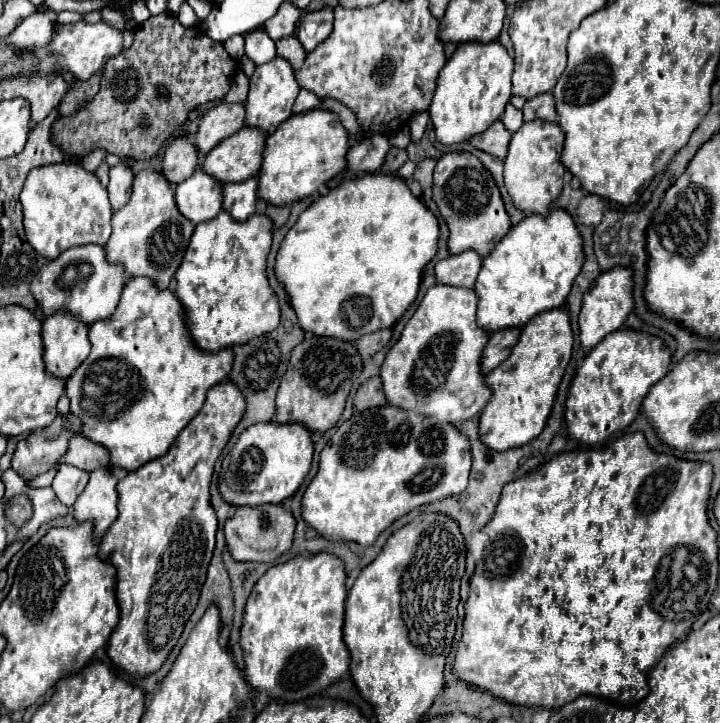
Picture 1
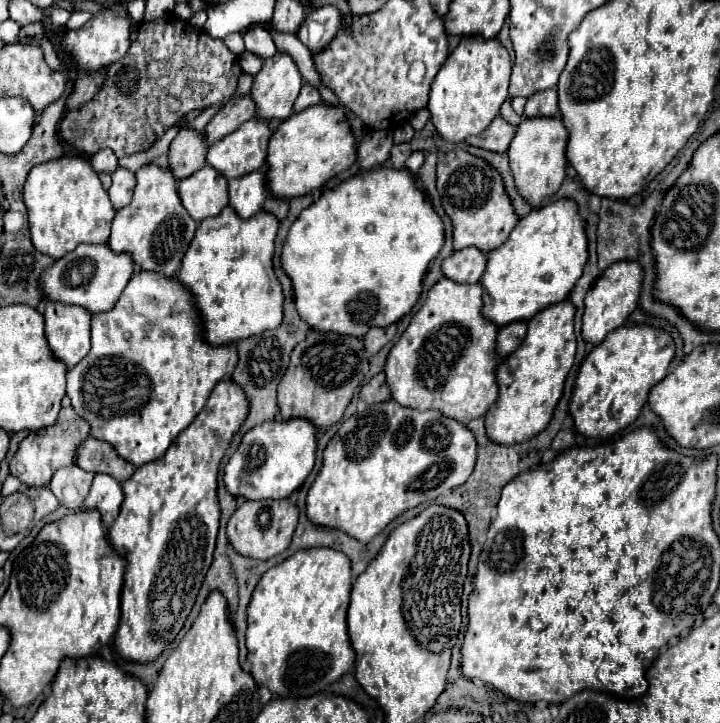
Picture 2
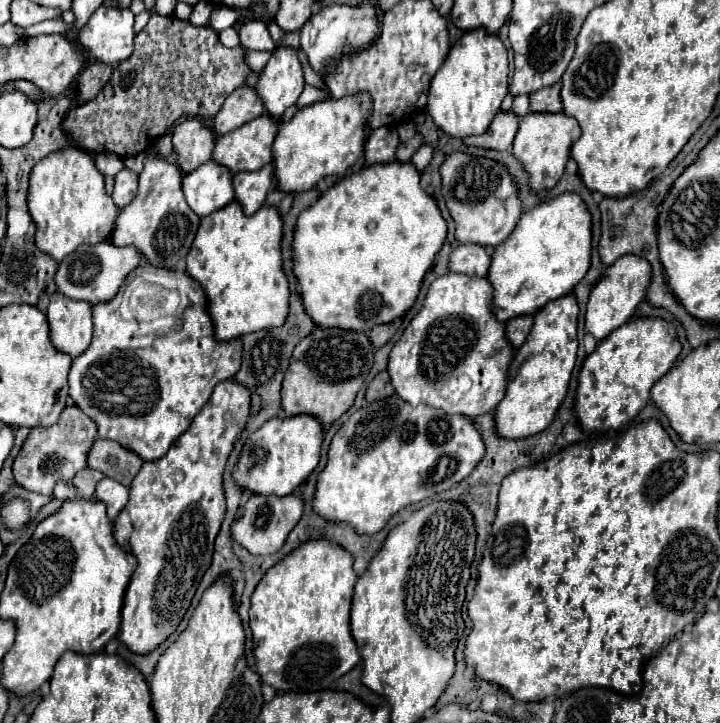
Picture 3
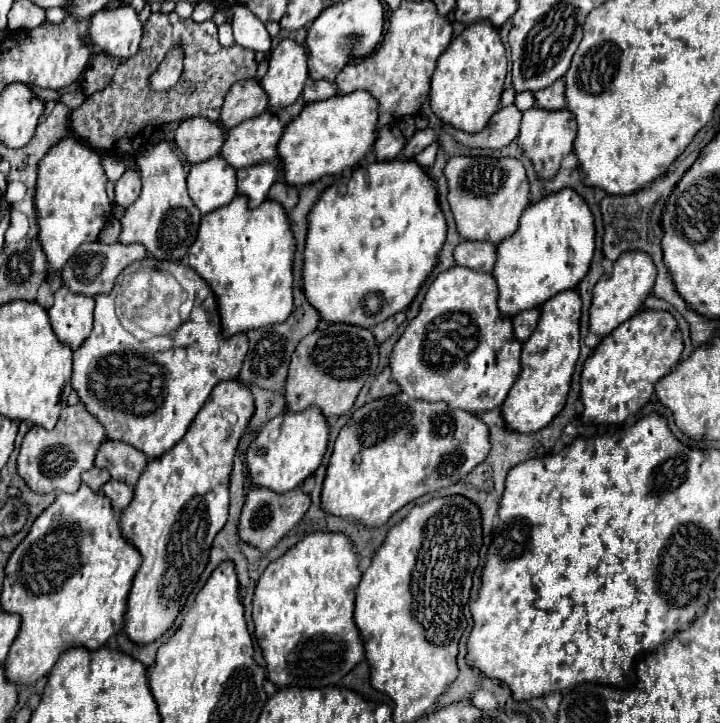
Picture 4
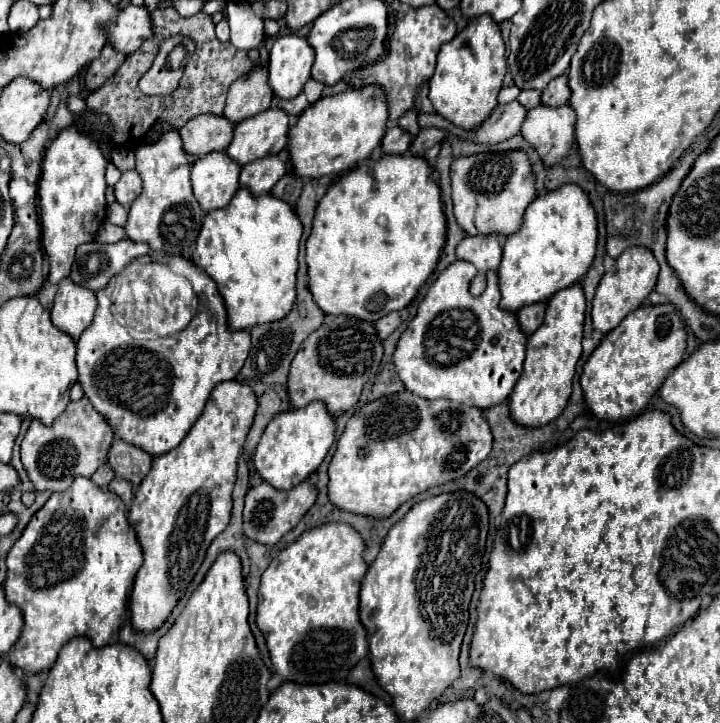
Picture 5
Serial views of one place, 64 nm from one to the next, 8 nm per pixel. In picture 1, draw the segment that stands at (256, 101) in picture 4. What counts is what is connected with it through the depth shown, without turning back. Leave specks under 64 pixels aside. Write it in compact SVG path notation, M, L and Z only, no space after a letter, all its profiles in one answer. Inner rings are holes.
M244 102L240 104L218 104L210 108L200 122L200 130L194 138L200 154L210 152L218 142L232 136L244 126Z

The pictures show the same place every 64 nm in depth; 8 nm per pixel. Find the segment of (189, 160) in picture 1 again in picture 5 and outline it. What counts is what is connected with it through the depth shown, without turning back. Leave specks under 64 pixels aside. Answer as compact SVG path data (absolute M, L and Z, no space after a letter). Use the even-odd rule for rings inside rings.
M196 116L186 126L180 128L184 150L198 158L214 150L224 150L224 146L232 142L234 126L236 124L230 122L226 116Z

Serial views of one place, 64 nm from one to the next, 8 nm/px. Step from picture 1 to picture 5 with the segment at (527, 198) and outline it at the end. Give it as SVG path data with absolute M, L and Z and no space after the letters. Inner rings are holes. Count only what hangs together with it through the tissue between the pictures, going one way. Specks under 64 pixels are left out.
M570 104L564 106L536 106L528 110L528 116L522 124L522 136L530 142L542 162L552 166L560 162L574 144L574 124L576 114Z

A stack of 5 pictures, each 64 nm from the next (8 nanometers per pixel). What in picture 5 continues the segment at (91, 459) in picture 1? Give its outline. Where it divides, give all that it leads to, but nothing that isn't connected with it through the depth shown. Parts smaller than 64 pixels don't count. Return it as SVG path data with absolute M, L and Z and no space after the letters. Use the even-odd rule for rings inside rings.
M116 440L110 448L108 454L108 464L116 472L118 478L124 478L138 486L142 478L150 472L152 466L152 456L124 440Z

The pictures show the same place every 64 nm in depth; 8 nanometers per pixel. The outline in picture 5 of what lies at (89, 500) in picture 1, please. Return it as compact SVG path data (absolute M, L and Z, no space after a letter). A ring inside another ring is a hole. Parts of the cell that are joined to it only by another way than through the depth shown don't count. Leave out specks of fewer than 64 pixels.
M114 478L114 480L108 484L108 488L110 488L112 492L116 492L116 494L122 498L122 502L124 502L126 506L130 506L130 504L132 504L134 488L132 488L132 484L130 484L130 482L124 482L122 478L120 478L120 480L118 480L118 478Z

